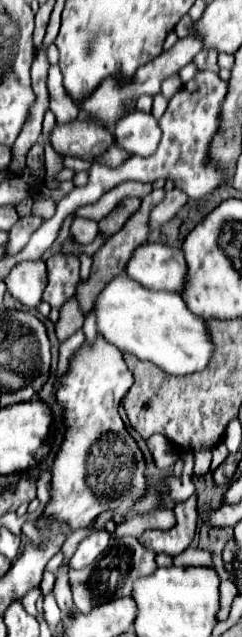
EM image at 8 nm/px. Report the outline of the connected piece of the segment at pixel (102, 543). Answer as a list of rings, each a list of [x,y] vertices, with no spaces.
[[[93,531],[87,539],[81,541],[75,555],[71,557],[71,561],[69,561],[71,569],[83,569],[91,561],[95,561],[95,557],[99,557],[99,553],[103,553],[103,549],[107,549],[109,539],[111,539],[111,535],[107,531]]]

